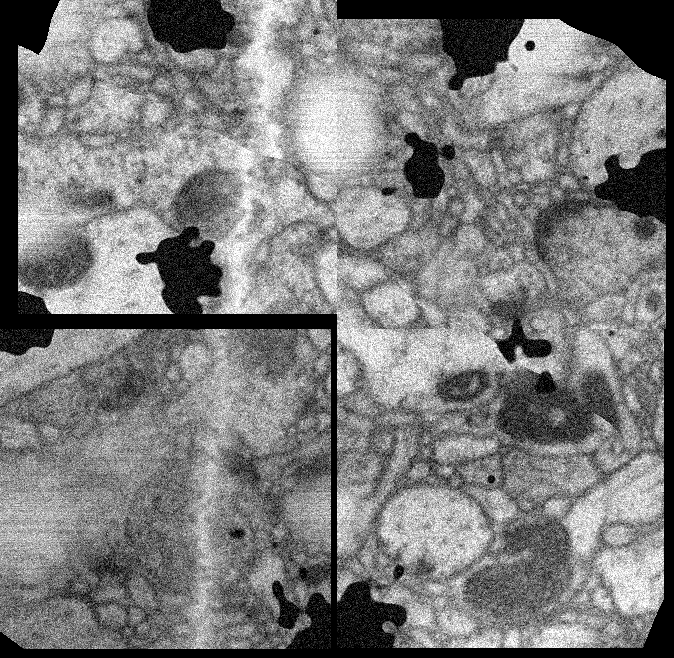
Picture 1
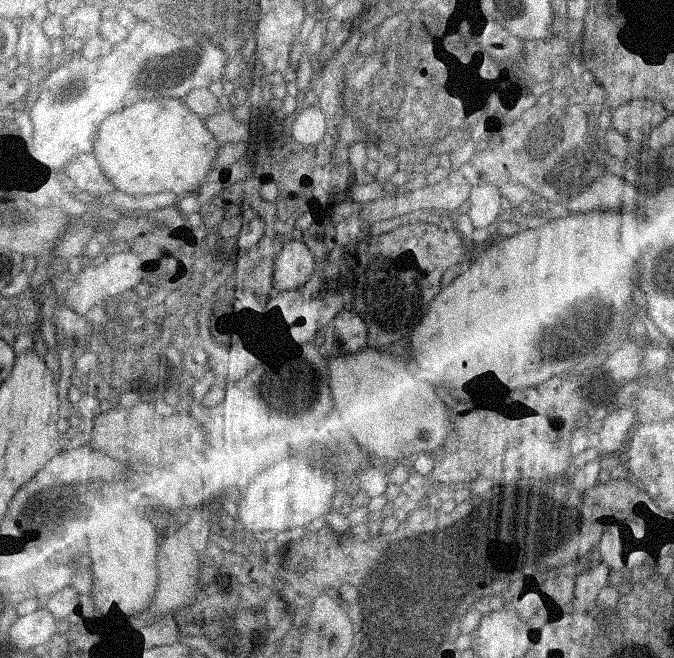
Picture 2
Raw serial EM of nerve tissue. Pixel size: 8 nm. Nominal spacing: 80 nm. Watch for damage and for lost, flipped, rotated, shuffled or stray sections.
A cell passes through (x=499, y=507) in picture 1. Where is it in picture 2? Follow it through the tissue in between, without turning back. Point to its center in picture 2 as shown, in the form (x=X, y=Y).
(x=88, y=175)

